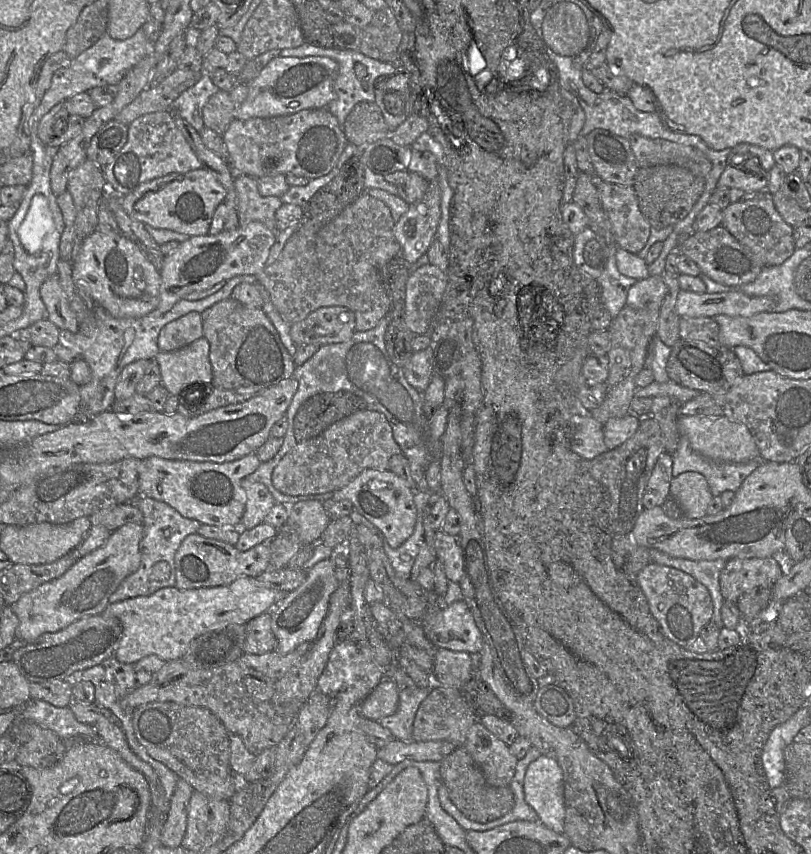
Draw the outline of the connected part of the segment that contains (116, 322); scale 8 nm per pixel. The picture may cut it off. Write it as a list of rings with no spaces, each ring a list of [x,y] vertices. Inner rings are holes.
[[[254,275],[235,276],[227,281],[217,283],[210,289],[191,292],[185,299],[181,299],[175,303],[169,311],[160,313],[155,309],[140,318],[116,318],[101,306],[95,305],[93,308],[94,316],[83,321],[76,333],[61,330],[59,335],[59,342],[79,352],[91,370],[91,380],[80,386],[79,410],[75,422],[87,422],[111,408],[115,400],[115,387],[123,369],[134,361],[142,359],[150,360],[156,356],[160,351],[158,347],[158,336],[166,324],[192,311],[202,313],[219,301],[229,298],[235,286],[243,282],[252,283],[257,286],[263,299],[262,310],[277,330],[285,348],[294,356],[297,345],[290,336],[291,325],[278,313],[271,302],[269,293],[257,282],[256,276]],[[223,284],[225,285],[220,289]]]

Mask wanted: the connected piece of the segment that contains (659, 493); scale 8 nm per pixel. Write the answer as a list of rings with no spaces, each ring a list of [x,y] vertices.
[[[663,452],[657,459],[647,482],[643,496],[644,508],[649,509],[656,506],[661,507],[665,500],[670,496],[670,486],[673,469],[673,454]]]

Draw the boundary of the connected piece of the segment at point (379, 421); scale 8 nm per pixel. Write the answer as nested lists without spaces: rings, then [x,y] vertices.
[[[361,410],[331,425],[320,435],[297,443],[275,466],[272,483],[278,491],[290,496],[334,492],[366,469],[388,470],[391,457],[401,452],[386,417],[377,411]]]

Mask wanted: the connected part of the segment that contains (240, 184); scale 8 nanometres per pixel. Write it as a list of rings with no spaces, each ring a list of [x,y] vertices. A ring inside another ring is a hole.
[[[236,175],[234,187],[237,197],[239,225],[257,221],[276,232],[275,213],[283,204],[280,197],[261,196],[257,180],[246,175]]]

